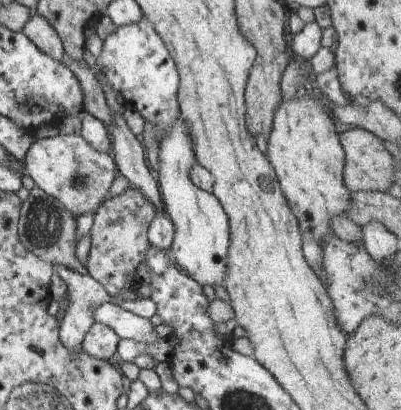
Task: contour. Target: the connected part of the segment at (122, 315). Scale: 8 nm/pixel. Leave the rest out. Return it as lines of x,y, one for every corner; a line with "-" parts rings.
104,302
95,309
94,315
96,321
105,323
113,329
120,339
143,344
153,344
160,339
148,318
124,310
116,303

